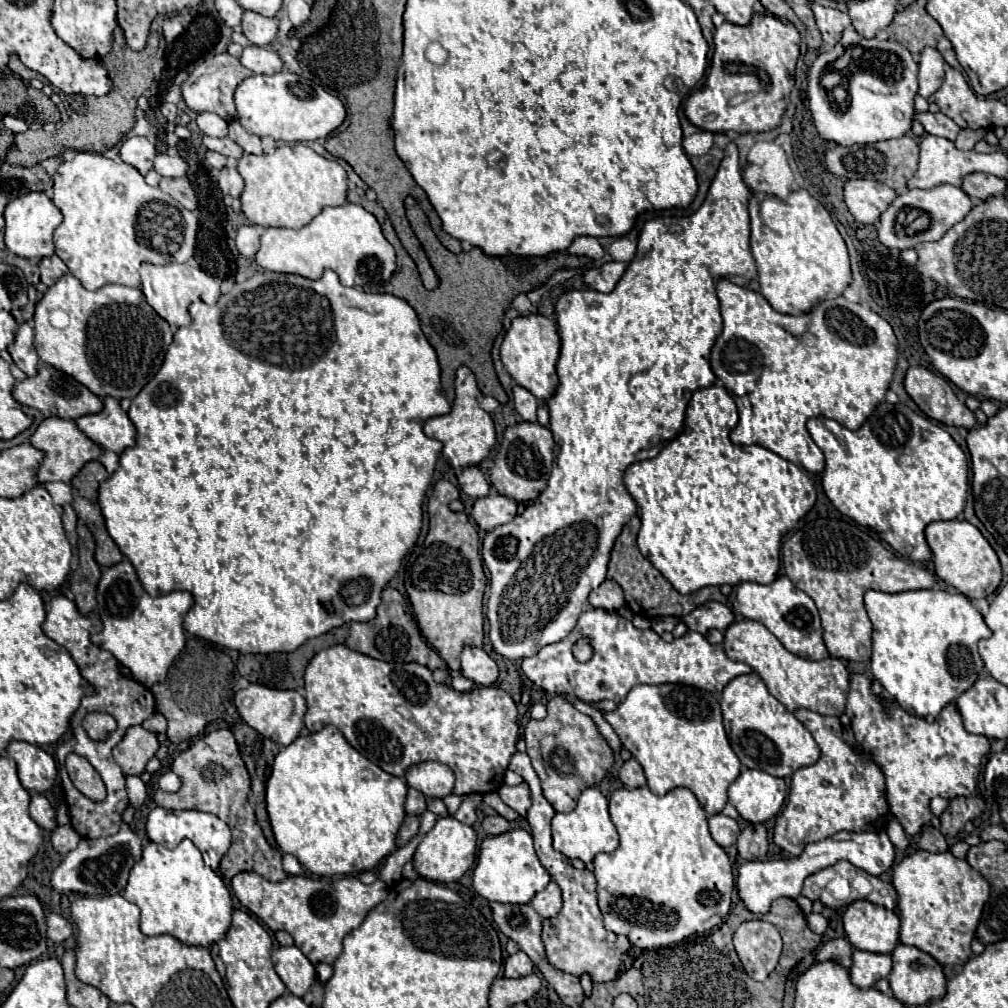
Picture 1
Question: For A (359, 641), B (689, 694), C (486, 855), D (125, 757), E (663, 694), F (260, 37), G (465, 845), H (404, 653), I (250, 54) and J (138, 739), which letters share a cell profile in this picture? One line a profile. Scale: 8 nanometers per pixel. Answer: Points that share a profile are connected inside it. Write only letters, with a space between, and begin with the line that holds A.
A H
B E
C
D J
F
G
I

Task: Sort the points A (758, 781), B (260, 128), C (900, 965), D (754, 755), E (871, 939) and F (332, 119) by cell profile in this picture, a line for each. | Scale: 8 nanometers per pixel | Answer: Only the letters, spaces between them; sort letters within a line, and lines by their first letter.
A
B F
C
D
E

